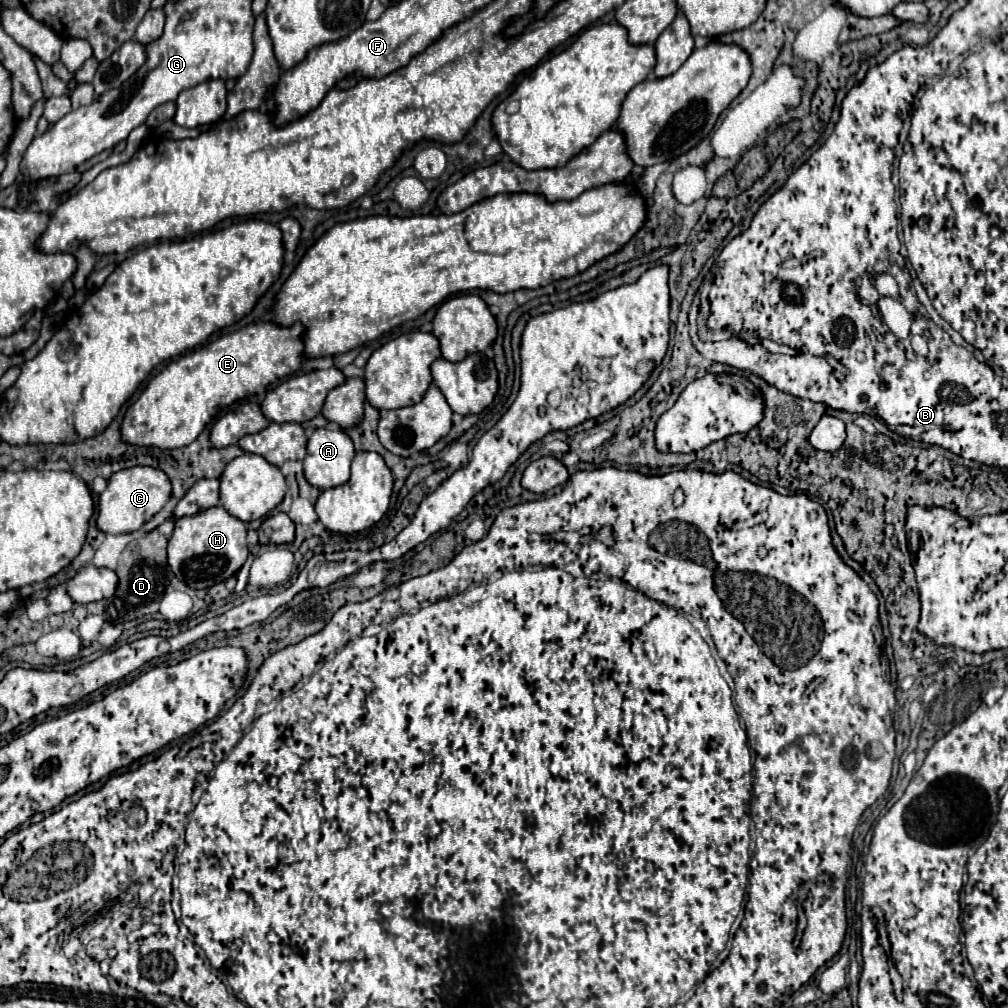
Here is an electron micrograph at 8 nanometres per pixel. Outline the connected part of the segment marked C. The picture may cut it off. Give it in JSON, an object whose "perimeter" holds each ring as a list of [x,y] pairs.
{"perimeter":[[[134,466],[134,468],[120,470],[120,472],[112,474],[112,478],[108,480],[106,490],[98,496],[96,526],[98,526],[98,530],[102,530],[106,534],[130,534],[130,532],[136,532],[158,510],[164,508],[164,504],[170,500],[170,492],[172,492],[170,480],[158,468]]]}

